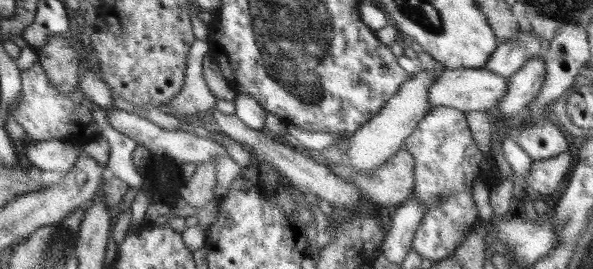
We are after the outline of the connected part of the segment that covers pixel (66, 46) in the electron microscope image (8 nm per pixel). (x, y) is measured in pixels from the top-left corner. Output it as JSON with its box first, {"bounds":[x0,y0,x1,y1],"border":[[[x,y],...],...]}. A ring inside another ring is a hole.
{"bounds":[38,34,79,94],"border":[[[69,34],[47,36],[47,42],[39,50],[38,61],[59,92],[69,94],[77,88],[79,52],[78,46],[71,44]]]}

